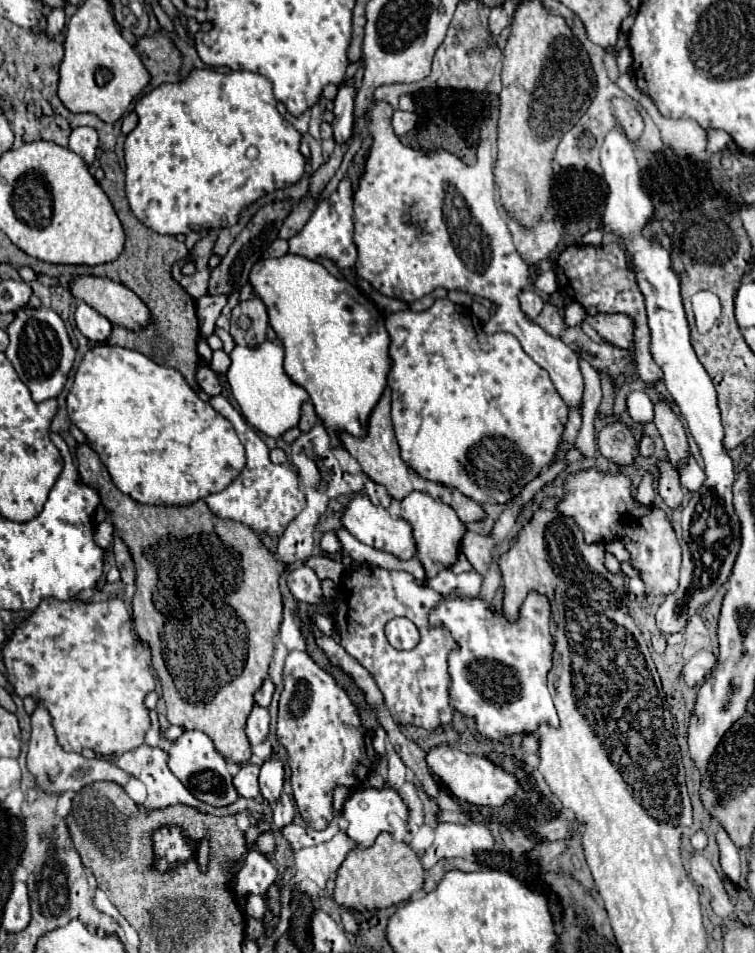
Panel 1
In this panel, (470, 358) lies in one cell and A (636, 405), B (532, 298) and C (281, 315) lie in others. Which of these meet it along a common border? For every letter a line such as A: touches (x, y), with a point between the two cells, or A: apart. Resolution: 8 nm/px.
A: apart
B: apart
C: touches (388, 350)

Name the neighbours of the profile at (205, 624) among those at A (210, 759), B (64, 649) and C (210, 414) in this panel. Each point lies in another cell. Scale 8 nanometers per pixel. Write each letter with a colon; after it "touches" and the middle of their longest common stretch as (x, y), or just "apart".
A: touches (212, 742)
B: touches (145, 645)
C: touches (131, 496)

